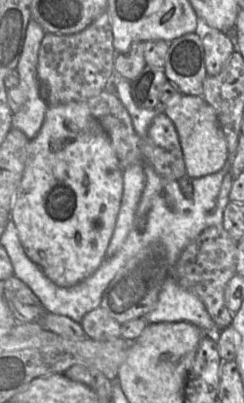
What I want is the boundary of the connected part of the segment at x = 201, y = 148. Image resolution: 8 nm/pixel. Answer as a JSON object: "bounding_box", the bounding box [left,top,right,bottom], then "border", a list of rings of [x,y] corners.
{"bounding_box":[160,95,228,178],"border":[[[180,95],[162,105],[160,112],[170,118],[177,130],[187,176],[199,178],[223,168],[228,159],[226,139],[214,109],[202,96]]]}

